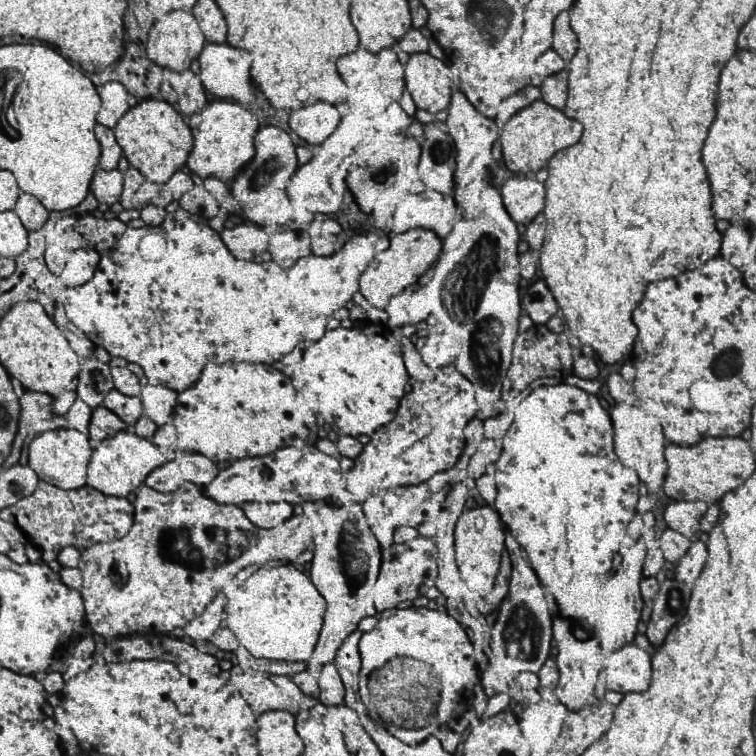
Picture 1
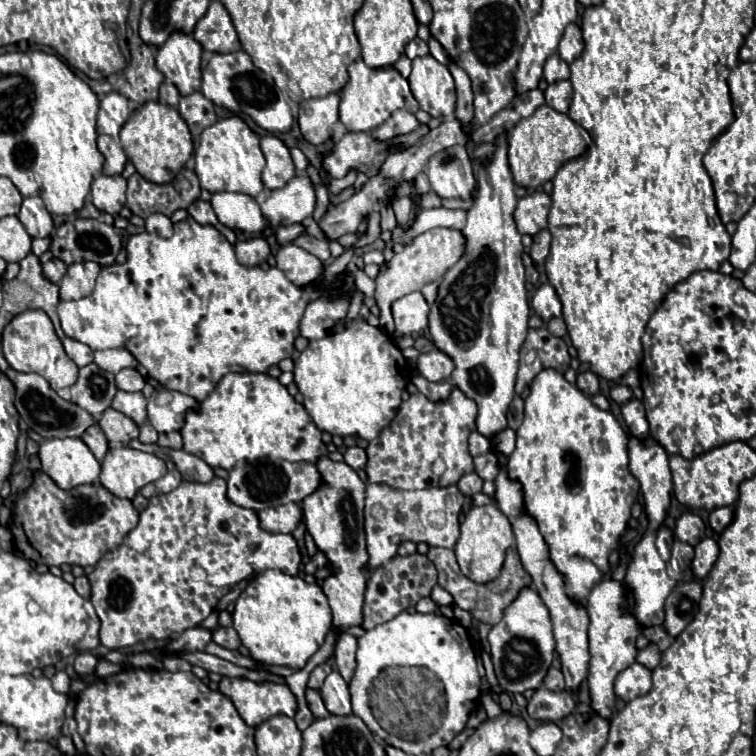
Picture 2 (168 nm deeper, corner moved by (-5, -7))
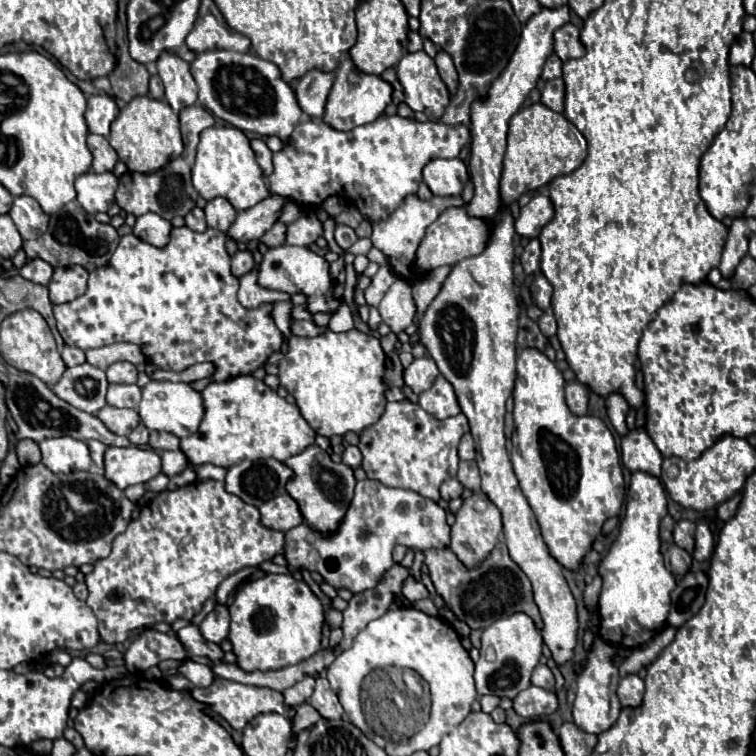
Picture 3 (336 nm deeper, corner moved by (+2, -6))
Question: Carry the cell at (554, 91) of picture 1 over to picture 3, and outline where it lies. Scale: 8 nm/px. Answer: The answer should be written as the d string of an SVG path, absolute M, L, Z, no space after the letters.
M551 79L545 83L545 91L541 93L541 103L549 109L563 113L563 99L565 99L565 85L563 79Z

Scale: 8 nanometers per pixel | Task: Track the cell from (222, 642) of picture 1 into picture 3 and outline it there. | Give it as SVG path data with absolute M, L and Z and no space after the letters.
M217 605L207 617L205 621L199 625L203 637L211 643L223 643L229 635L229 611L223 605Z

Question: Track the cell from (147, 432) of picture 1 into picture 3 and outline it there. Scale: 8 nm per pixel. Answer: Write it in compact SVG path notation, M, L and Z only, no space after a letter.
M139 423L139 425L131 431L129 441L131 441L133 445L143 445L143 443L147 443L147 441L149 441L149 431L147 431L147 427L145 427L143 423Z

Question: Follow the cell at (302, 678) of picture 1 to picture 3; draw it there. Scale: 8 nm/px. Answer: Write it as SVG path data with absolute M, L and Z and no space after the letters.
M309 703L297 705L295 711L297 711L297 715L295 715L295 719L293 719L293 731L295 731L295 733L299 733L301 729L311 727L313 723L317 723L317 719L321 719L319 711L313 709Z

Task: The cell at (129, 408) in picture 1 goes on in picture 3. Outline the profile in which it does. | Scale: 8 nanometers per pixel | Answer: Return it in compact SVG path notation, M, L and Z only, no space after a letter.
M109 385L107 403L113 407L135 409L141 401L141 389L137 385Z

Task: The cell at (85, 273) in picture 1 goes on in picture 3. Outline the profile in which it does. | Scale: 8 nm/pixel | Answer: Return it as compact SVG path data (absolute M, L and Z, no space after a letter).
M81 265L55 269L53 279L47 285L51 301L57 305L57 303L73 301L75 297L83 295L87 287L87 277L89 277L89 271Z

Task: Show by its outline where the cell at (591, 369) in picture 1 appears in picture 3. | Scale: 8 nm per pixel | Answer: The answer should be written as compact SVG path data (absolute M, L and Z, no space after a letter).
M569 381L565 383L565 399L569 409L575 415L585 415L587 413L587 401L589 401L589 389L587 385L579 381Z

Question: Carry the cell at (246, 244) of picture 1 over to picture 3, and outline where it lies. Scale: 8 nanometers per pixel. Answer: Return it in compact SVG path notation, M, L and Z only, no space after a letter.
M245 249L245 251L237 251L237 253L233 255L233 259L231 259L231 271L233 271L235 277L241 277L241 275L245 275L247 271L251 271L253 265L255 265L253 255L251 255L251 251L247 251L247 249Z

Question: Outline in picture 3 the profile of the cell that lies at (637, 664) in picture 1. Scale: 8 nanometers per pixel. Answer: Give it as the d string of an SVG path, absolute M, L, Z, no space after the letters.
M627 675L627 677L623 677L619 681L617 697L619 697L623 707L637 707L637 705L641 705L643 693L645 693L645 683L643 683L643 679L639 675Z

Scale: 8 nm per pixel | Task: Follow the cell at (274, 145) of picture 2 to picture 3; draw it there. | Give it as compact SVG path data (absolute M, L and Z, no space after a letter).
M251 139L251 147L257 155L257 163L263 169L263 175L271 175L273 173L273 153L267 147L267 143L263 139Z

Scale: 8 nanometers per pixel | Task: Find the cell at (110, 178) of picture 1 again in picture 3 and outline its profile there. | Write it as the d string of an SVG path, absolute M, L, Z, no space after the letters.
M87 171L75 181L77 203L91 215L99 211L109 211L109 207L115 203L117 185L119 183L113 173L99 175L95 171Z

